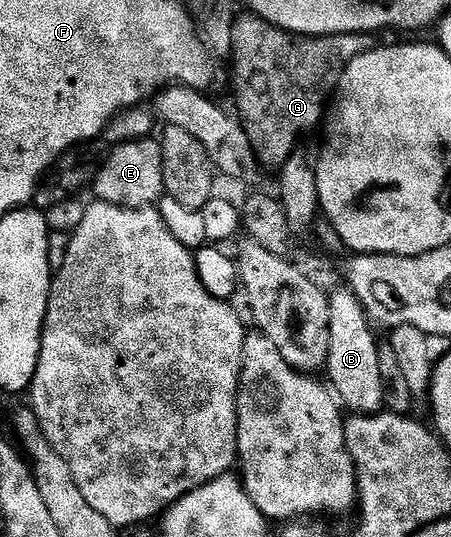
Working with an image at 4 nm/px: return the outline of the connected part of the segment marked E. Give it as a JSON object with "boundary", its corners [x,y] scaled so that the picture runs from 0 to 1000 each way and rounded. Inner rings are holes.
{"boundary":[[[350,259],[297,261],[253,270],[237,292],[226,292],[206,337],[213,374],[271,387],[333,387],[364,371],[361,270]]]}

